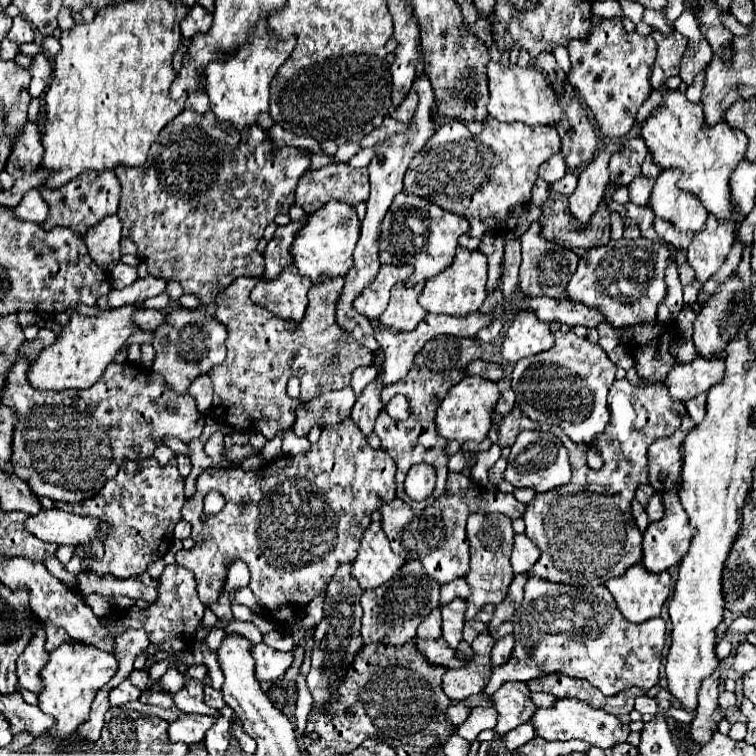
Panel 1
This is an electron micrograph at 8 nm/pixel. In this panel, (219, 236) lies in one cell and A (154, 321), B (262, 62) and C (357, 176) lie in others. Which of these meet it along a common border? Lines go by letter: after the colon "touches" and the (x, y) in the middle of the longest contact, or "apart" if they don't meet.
A: apart
B: touches (230, 124)
C: touches (296, 185)

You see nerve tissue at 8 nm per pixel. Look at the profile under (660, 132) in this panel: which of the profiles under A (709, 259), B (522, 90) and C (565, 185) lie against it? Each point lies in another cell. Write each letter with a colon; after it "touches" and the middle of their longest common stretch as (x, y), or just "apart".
A: touches (725, 223)
B: apart
C: apart

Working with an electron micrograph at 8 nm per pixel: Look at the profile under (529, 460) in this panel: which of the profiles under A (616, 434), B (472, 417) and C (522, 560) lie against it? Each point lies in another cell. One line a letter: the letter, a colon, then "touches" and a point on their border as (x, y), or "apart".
A: touches (570, 473)
B: apart
C: apart

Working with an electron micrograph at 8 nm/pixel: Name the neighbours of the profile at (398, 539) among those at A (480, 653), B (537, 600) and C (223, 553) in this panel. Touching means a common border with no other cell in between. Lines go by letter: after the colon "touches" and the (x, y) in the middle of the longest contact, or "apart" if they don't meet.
A: apart
B: apart
C: touches (385, 501)

